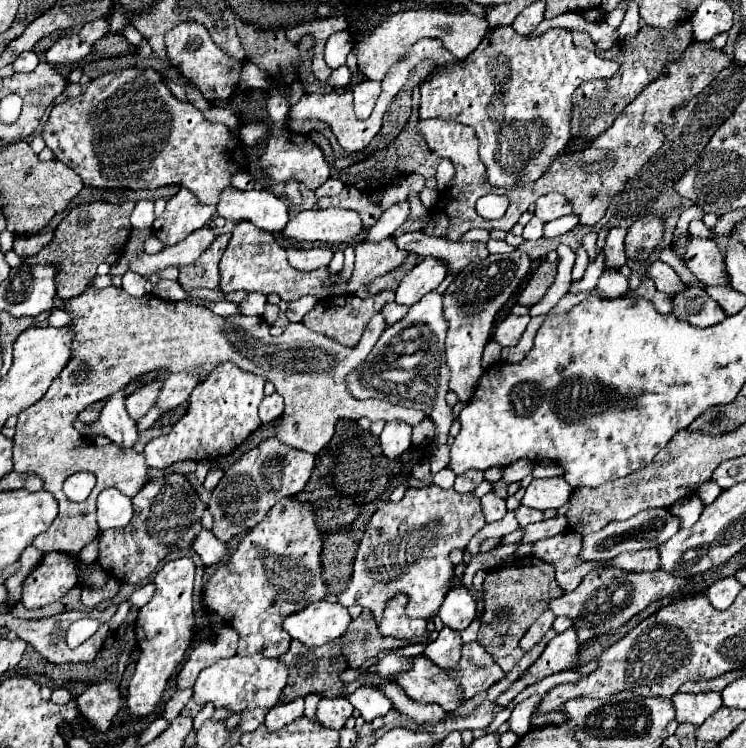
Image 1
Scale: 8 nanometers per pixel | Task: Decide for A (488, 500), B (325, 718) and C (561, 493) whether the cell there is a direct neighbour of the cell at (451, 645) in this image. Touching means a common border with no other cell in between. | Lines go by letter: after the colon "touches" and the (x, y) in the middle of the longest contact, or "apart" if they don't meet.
A: apart
B: apart
C: apart

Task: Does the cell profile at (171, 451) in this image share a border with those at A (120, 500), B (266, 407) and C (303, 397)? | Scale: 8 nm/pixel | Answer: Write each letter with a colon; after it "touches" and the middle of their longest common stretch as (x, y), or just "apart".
A: apart
B: touches (258, 411)
C: touches (239, 368)

